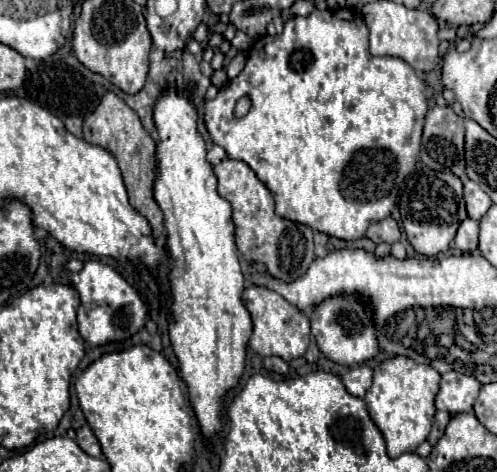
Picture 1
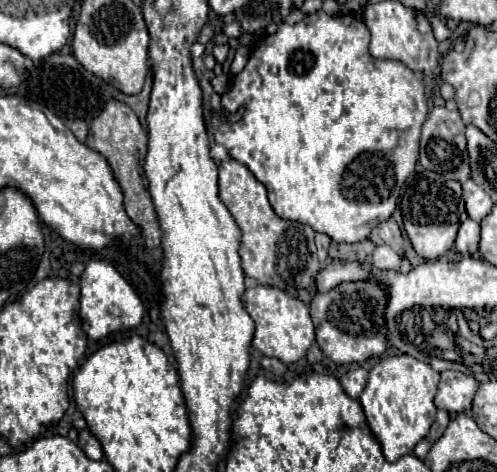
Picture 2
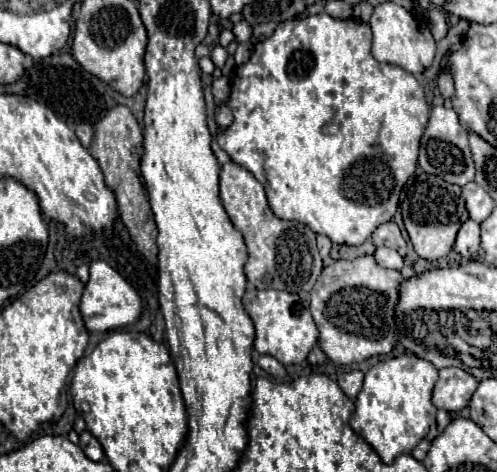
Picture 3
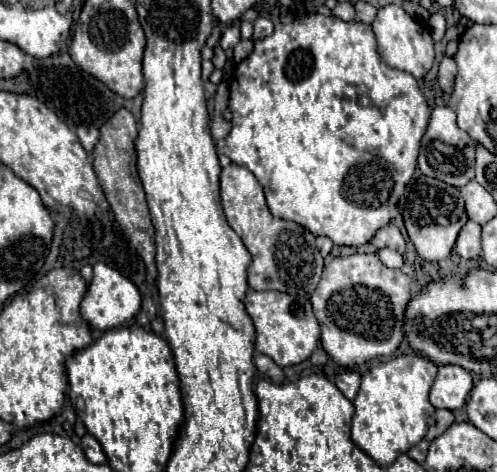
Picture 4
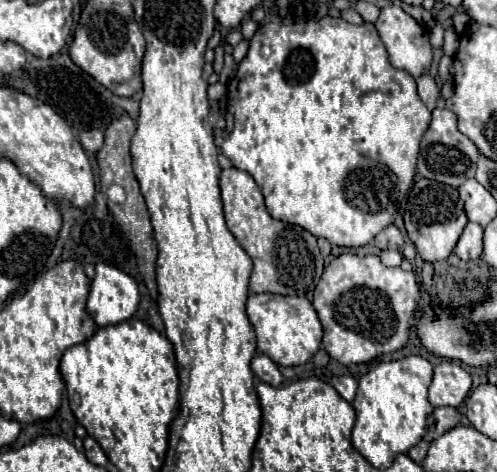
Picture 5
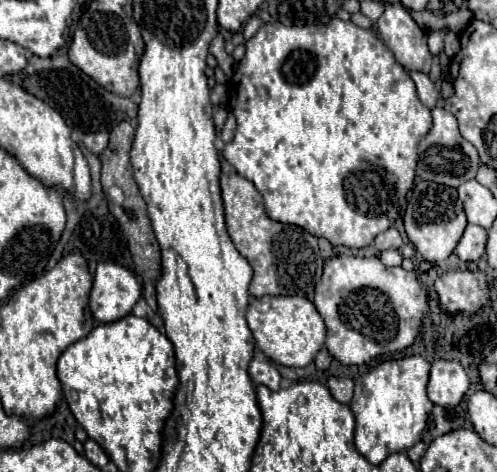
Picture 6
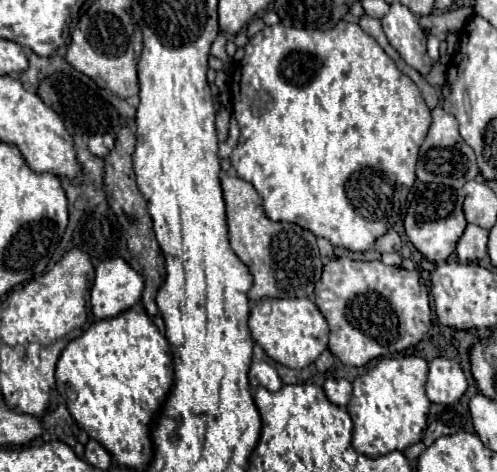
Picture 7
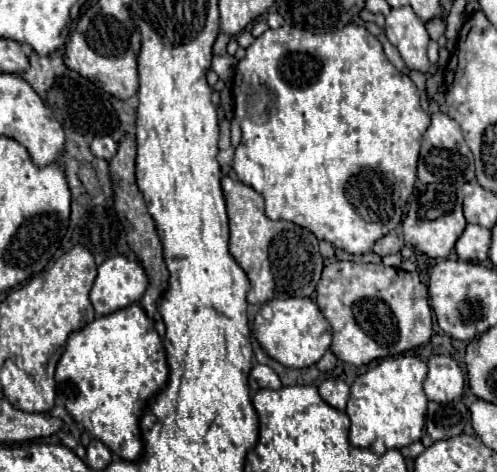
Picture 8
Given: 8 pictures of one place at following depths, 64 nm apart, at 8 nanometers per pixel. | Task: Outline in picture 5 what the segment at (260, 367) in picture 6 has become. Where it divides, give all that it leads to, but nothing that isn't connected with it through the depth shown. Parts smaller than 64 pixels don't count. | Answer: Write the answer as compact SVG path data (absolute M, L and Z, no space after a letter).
M256 354L256 356L252 358L252 370L254 370L256 378L262 380L262 382L266 382L266 384L280 386L280 384L284 382L278 366L276 366L268 356L264 356L264 354Z

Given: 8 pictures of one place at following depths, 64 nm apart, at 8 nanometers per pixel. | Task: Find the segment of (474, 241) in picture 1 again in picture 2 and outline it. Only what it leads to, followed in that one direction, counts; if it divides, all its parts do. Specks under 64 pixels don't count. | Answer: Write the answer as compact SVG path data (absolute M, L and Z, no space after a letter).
M466 220L458 230L454 246L460 254L476 254L478 240L480 240L480 224L474 220Z

